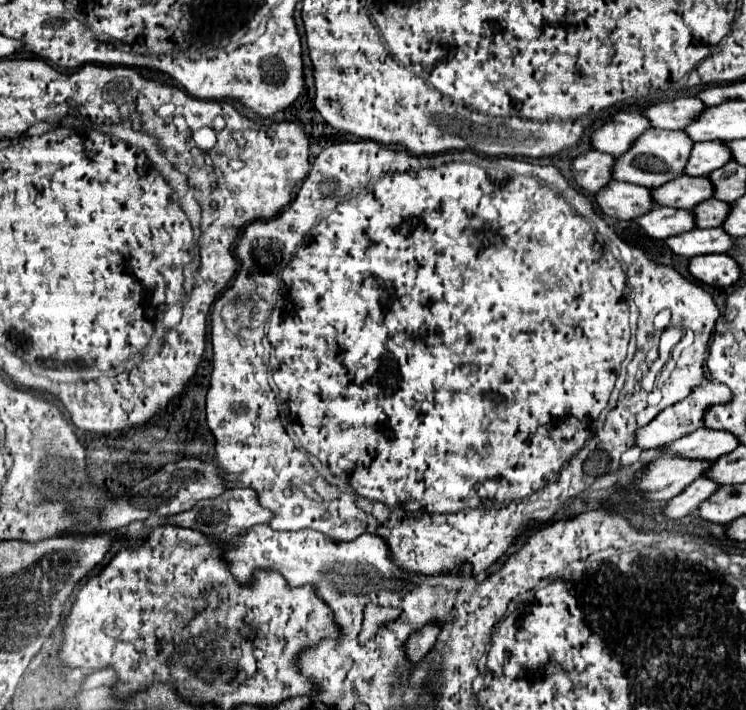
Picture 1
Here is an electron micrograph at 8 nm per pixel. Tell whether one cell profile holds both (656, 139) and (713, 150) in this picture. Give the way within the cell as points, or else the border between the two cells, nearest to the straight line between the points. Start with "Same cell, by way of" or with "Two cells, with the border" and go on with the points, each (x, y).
Two cells, with the border (686, 173), (685, 168), (688, 166), (690, 157), (692, 156), (693, 146), (695, 145), (695, 142)

